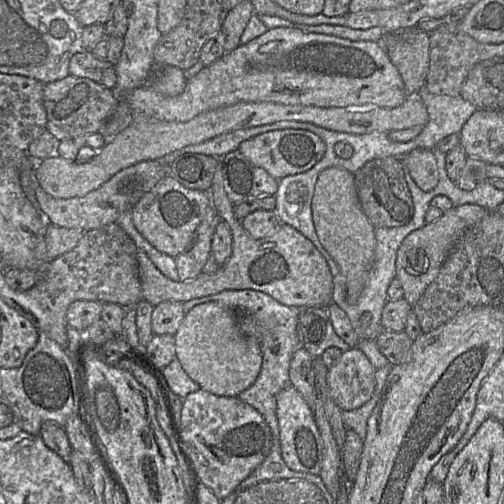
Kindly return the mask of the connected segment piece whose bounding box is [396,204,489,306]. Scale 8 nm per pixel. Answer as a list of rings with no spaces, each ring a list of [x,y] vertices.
[[[464,204],[444,212],[436,221],[411,232],[400,245],[396,257],[396,278],[403,288],[403,298],[415,305],[426,288],[435,280],[450,251],[467,229],[489,211],[476,204]]]

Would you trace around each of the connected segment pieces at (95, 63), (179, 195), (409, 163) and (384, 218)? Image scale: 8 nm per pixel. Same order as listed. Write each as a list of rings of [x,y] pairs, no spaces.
[[[91,51],[75,54],[70,59],[69,73],[75,77],[91,79],[108,89],[113,90],[117,85],[115,66],[108,60],[99,60]]]
[[[168,174],[132,208],[132,221],[151,245],[175,258],[188,246],[210,206],[209,192],[186,188]]]
[[[431,149],[411,151],[405,157],[405,165],[412,179],[422,191],[429,192],[437,186],[438,168]]]
[[[385,157],[371,160],[353,175],[362,210],[374,228],[402,227],[410,222],[414,214],[414,204],[398,159]]]

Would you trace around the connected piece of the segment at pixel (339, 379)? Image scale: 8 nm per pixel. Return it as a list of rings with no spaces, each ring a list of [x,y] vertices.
[[[357,347],[343,352],[327,373],[327,385],[335,404],[342,411],[356,410],[364,405],[374,391],[375,371]]]

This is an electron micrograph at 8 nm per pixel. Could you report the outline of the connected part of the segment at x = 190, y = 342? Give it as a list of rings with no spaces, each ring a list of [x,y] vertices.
[[[213,301],[185,314],[175,334],[175,356],[202,390],[217,396],[237,397],[254,384],[262,366],[259,340],[242,332],[235,310]]]

